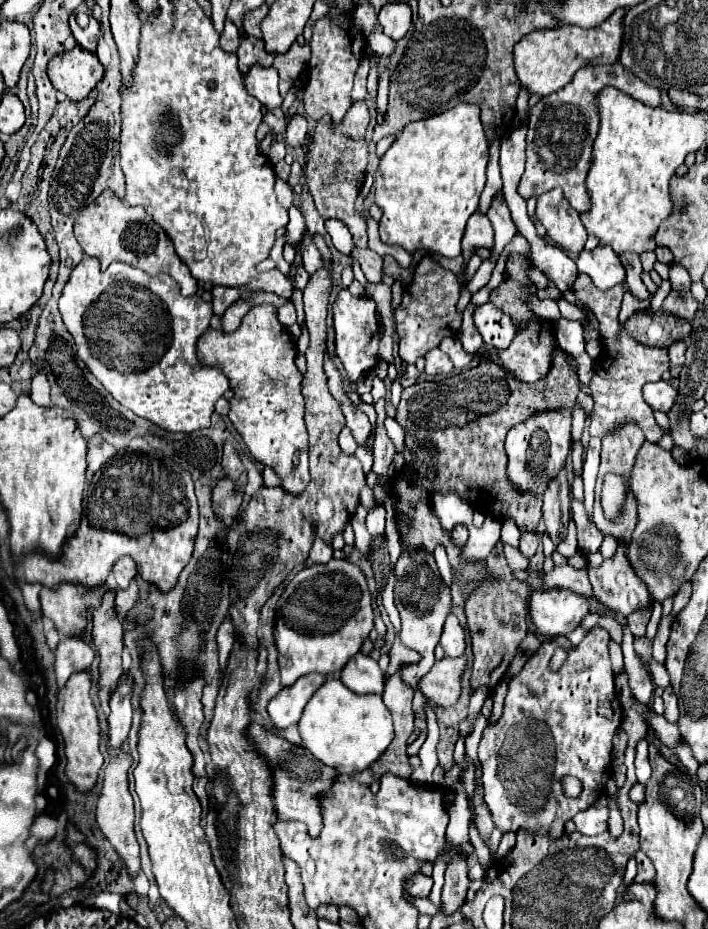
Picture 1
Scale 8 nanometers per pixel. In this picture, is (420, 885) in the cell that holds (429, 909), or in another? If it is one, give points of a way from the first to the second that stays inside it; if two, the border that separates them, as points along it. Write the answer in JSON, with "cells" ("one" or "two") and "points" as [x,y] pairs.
{"cells":"two","points":[[409,879],[408,882],[406,882],[406,892],[408,892],[408,894],[410,894],[412,898],[428,898]]}

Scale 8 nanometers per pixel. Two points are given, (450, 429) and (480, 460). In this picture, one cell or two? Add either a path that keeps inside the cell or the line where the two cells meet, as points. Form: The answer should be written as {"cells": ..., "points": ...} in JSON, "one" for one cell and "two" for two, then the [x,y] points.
{"cells":"one","points":[[461,450]]}

